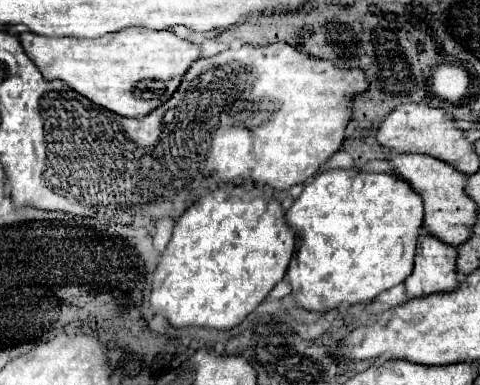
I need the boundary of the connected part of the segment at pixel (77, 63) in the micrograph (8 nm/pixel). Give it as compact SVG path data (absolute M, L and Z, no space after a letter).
M128 27L98 39L44 37L30 31L20 33L18 37L46 81L60 79L92 103L120 113L122 117L142 117L164 103L164 99L176 91L184 69L200 55L198 45L176 37L172 31L142 27Z

